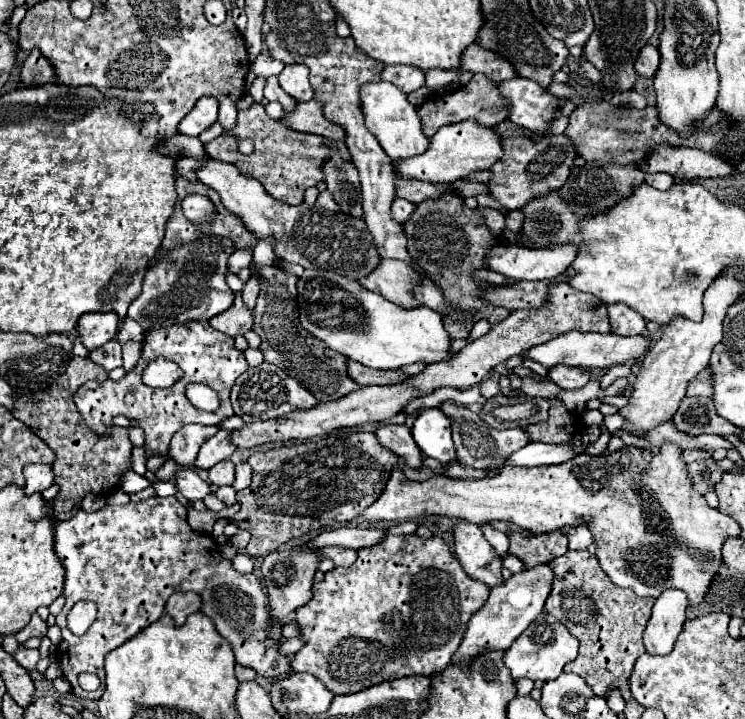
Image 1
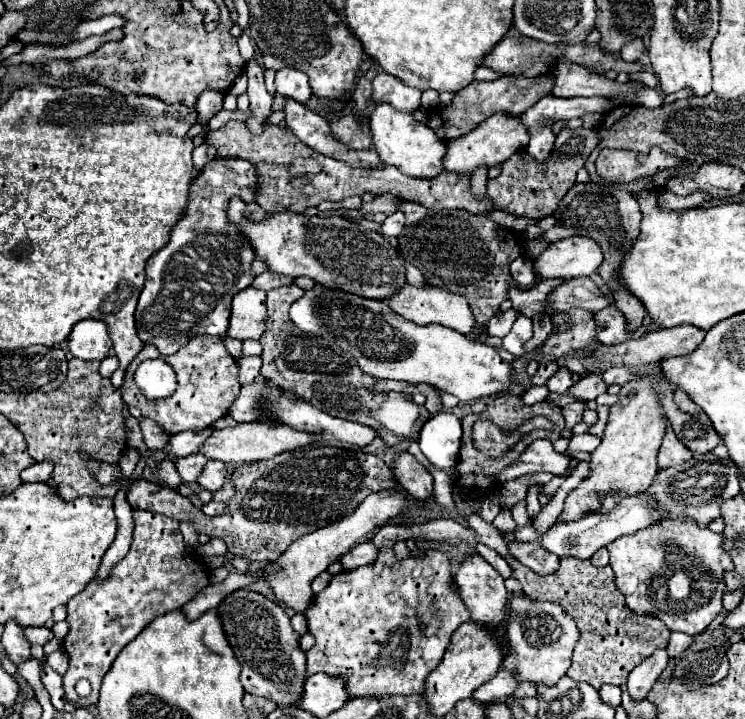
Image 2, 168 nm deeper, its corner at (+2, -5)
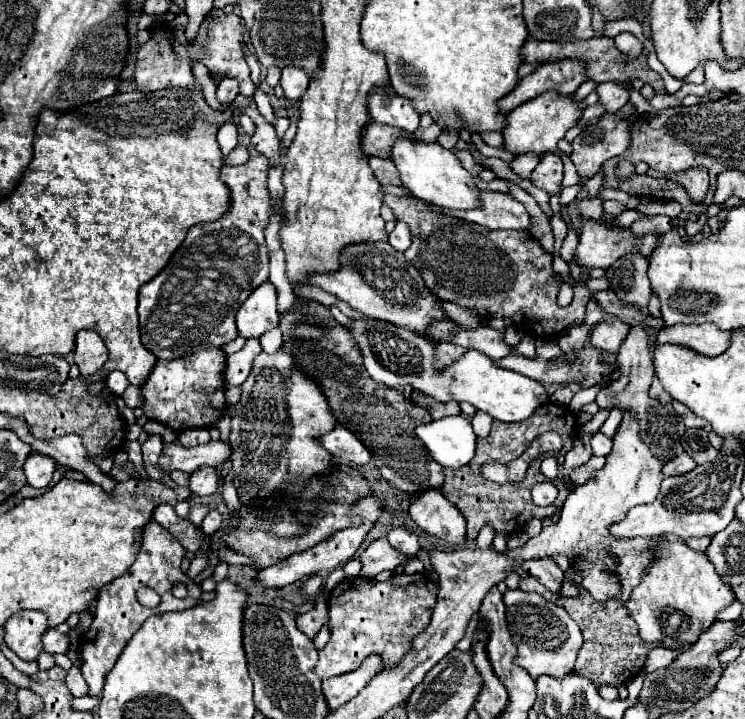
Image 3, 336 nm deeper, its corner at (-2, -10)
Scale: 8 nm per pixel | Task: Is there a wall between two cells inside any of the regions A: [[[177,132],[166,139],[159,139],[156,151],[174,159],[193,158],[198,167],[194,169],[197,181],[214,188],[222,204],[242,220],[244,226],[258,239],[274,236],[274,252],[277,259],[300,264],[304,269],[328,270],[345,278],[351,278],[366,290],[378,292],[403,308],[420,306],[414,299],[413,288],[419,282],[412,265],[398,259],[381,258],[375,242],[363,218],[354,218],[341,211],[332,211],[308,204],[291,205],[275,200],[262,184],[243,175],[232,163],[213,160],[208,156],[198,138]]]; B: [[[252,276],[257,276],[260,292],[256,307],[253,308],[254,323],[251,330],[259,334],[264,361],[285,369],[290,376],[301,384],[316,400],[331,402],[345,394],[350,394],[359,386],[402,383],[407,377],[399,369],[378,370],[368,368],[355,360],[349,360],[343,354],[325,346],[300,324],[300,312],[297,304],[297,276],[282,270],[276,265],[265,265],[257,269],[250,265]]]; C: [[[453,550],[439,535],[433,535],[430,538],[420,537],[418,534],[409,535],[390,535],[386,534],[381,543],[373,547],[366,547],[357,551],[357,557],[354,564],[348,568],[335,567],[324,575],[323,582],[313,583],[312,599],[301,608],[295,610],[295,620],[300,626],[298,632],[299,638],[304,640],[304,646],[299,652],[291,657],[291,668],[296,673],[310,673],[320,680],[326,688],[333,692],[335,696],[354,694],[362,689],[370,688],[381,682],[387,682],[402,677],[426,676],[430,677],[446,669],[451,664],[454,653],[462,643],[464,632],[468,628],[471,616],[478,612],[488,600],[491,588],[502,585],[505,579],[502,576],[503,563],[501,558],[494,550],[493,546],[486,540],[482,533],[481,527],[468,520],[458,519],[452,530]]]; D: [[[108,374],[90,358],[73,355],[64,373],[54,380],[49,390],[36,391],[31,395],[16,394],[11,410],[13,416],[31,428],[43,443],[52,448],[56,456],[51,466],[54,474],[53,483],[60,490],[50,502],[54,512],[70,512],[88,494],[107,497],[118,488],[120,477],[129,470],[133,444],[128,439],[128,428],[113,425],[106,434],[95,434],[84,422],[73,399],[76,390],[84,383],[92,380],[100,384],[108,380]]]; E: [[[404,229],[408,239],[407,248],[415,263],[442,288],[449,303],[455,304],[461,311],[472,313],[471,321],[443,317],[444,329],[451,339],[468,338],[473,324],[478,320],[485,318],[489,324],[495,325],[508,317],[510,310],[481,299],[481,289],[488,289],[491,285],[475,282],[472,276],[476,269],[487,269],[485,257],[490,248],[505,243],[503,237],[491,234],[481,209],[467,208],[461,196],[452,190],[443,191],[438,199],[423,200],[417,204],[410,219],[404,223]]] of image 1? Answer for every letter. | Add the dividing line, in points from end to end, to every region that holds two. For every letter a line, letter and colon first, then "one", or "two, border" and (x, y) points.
A: two, border (381, 258), (366, 275), (362, 275), (357, 280)
B: two, border (346, 358), (347, 375), (359, 385)
C: two, border (452, 550), (462, 569), (472, 578), (479, 579), (490, 588)
D: one
E: one

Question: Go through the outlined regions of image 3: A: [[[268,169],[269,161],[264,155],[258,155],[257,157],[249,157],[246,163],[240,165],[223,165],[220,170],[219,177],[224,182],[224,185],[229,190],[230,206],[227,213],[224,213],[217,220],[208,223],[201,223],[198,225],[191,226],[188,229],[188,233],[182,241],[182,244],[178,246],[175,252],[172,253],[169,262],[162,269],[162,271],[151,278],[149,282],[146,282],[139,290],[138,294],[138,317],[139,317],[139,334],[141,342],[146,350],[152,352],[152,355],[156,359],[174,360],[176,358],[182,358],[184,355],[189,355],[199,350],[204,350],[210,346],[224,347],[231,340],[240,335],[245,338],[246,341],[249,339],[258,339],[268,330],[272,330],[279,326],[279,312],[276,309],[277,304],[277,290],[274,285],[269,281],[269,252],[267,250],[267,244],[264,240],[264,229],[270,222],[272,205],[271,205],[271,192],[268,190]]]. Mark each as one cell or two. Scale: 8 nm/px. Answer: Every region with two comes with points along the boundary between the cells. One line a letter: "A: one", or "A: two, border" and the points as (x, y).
A: two, border (268, 281), (260, 284), (235, 313), (234, 320), (239, 334)

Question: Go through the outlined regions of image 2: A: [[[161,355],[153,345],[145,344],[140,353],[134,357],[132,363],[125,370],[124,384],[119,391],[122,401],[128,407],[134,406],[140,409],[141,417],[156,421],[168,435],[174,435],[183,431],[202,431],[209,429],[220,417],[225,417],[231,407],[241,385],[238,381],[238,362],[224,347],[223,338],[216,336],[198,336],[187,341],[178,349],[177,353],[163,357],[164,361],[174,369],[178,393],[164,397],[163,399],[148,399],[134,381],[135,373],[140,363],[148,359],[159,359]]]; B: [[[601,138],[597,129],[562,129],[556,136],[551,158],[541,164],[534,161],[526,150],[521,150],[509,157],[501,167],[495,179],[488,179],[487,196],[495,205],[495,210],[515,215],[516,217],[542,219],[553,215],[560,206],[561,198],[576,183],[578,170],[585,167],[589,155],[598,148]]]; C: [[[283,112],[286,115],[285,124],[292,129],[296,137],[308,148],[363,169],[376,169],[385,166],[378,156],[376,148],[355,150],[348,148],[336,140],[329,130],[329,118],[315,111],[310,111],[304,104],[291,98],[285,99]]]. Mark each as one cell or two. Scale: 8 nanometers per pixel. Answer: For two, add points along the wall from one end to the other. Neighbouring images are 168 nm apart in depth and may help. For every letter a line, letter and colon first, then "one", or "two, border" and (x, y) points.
A: one
B: one
C: one

